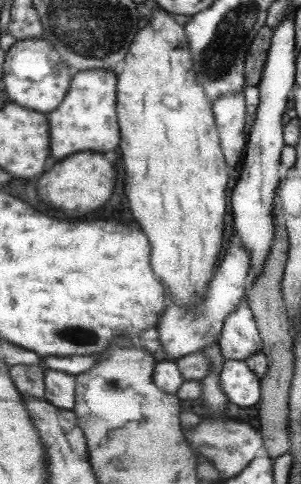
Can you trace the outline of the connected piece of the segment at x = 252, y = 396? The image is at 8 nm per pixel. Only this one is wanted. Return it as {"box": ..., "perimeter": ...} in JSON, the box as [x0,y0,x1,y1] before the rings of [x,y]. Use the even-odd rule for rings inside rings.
{"box":[221,360,262,408],"perimeter":[[[225,360],[222,366],[221,387],[233,408],[252,407],[262,398],[259,378],[245,361]]]}

